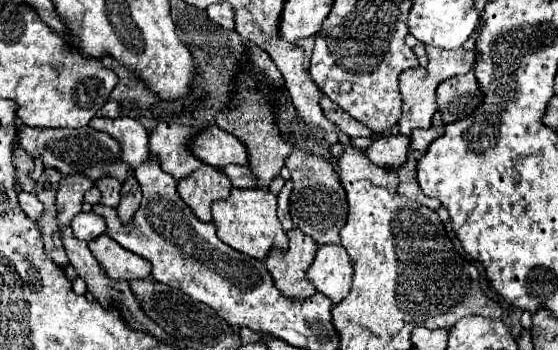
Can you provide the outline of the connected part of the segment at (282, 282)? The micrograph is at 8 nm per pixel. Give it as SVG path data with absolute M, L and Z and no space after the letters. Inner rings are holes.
M296 228L288 232L288 240L290 248L284 254L280 254L278 250L268 254L266 268L272 274L276 288L286 298L294 302L304 302L316 294L316 288L306 278L306 270L314 262L318 244Z

